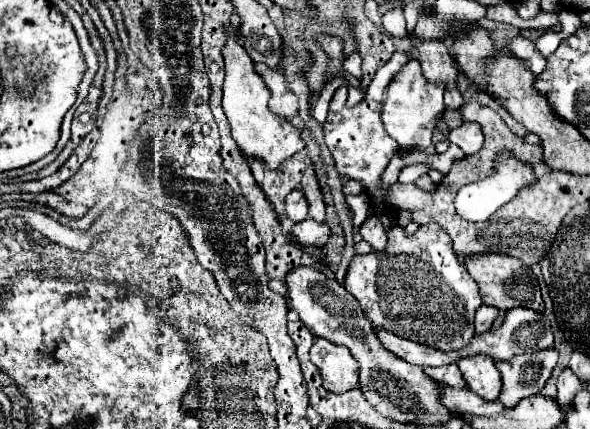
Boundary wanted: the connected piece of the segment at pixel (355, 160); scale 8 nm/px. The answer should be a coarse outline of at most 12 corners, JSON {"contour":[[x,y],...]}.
{"contour":[[394,51],[356,107],[338,87],[324,143],[344,181],[360,181],[380,219],[382,173],[398,141],[380,121],[384,93],[412,59]]}

